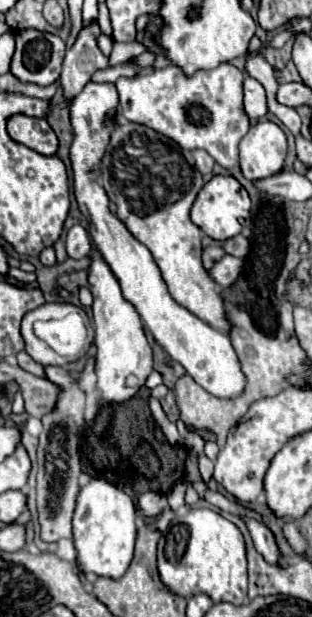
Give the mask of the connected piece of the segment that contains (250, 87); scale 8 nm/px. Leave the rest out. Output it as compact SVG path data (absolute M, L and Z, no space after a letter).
M246 77L244 81L244 109L250 119L260 119L268 113L266 97L254 97L254 79Z

